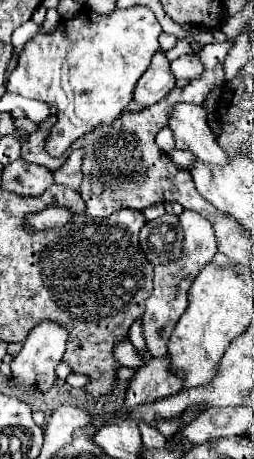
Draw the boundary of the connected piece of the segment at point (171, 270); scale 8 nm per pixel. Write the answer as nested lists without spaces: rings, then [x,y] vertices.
[[[185,209],[179,215],[179,225],[183,227],[183,233],[185,233],[183,261],[175,261],[171,265],[155,267],[153,291],[147,299],[147,309],[141,317],[143,329],[145,329],[145,341],[147,341],[147,347],[153,353],[153,357],[161,357],[167,353],[167,341],[169,341],[179,317],[183,315],[183,309],[187,309],[187,291],[191,287],[191,281],[199,275],[199,271],[207,265],[207,261],[211,261],[211,257],[217,253],[213,229],[205,217],[201,217],[195,211]]]

